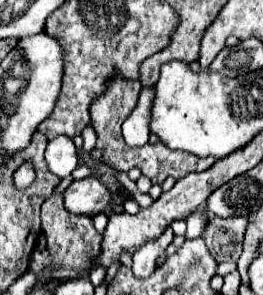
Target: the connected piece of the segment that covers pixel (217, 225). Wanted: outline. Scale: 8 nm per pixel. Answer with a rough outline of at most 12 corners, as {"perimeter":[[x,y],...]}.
{"perimeter":[[245,216],[211,218],[203,238],[217,262],[241,256]]}

